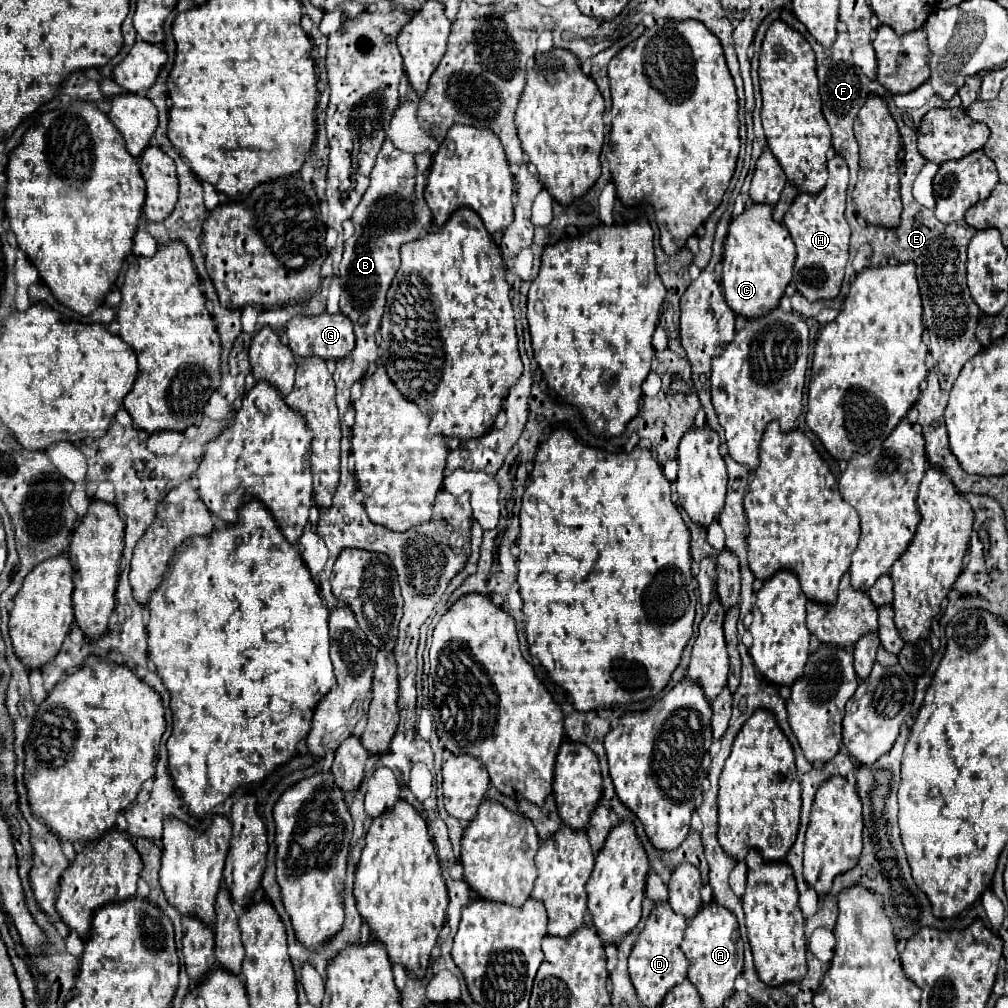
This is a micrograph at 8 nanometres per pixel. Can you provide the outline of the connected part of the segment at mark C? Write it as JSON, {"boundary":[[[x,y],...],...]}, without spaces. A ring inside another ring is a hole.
{"boundary":[[[754,204],[742,216],[734,218],[724,246],[724,276],[722,288],[730,310],[744,318],[762,318],[772,308],[778,308],[786,286],[792,282],[796,248],[786,226],[774,222],[772,208]]]}

